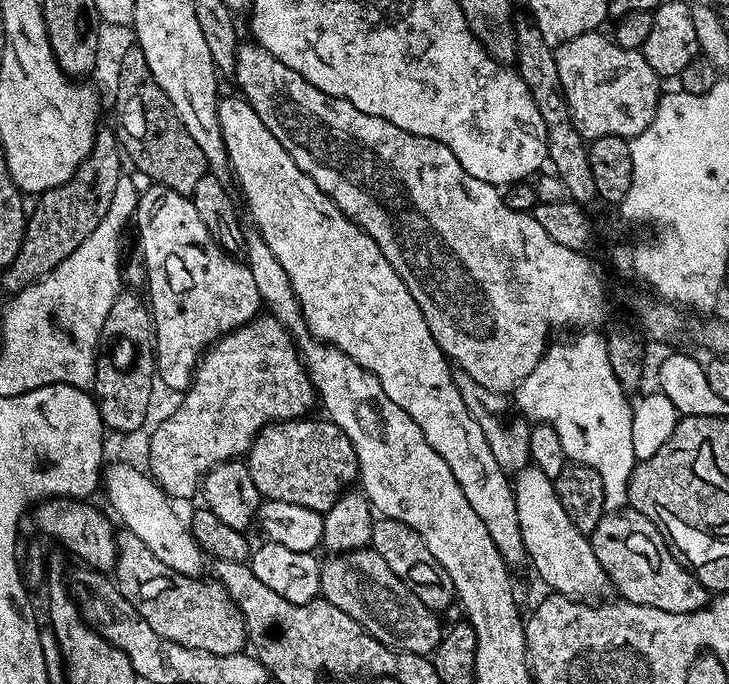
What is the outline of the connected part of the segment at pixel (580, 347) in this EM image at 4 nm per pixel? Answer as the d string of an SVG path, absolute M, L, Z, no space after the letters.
M584 330L576 341L564 340L561 344L549 343L544 349L544 356L534 366L530 374L514 389L514 404L521 408L529 421L537 424L548 424L562 438L562 450L565 457L573 463L592 467L602 478L605 491L605 506L608 512L619 512L628 504L628 483L630 474L638 463L634 454L634 438L631 435L633 426L631 401L620 400L621 386L612 375L608 357L608 341L596 330Z

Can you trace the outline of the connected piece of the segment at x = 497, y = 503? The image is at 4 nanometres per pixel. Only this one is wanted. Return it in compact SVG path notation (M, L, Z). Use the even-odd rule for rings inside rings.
M221 95L216 101L218 122L222 130L222 142L226 146L228 166L231 175L236 176L236 184L244 195L244 204L252 215L255 231L270 246L270 252L278 262L282 262L282 270L286 270L286 278L290 278L290 286L300 303L300 312L309 332L317 340L342 350L358 366L372 372L378 382L382 382L382 390L390 394L390 402L398 402L414 422L422 430L426 442L438 450L442 462L450 466L450 474L462 486L462 494L466 494L466 502L474 509L474 514L482 518L482 526L494 538L494 546L498 546L498 554L502 554L504 563L509 566L525 563L526 553L522 542L522 526L518 522L518 506L516 490L509 473L498 466L490 446L486 442L486 434L482 434L482 426L474 422L470 410L466 410L466 402L462 402L462 394L458 394L458 386L454 386L453 369L444 351L438 346L434 334L430 334L430 326L426 326L426 318L414 302L406 282L386 262L386 254L378 250L374 238L370 238L349 218L318 185L305 174L290 158L290 154L266 130L262 118L249 106L247 100L236 96Z

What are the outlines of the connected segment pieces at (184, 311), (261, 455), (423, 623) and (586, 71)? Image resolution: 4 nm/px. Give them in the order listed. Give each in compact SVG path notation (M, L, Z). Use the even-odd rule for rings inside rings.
M152 184L140 192L140 203L136 205L134 228L140 231L140 244L144 247L144 268L148 271L148 296L152 323L154 325L154 355L156 376L168 388L184 390L191 385L193 371L206 346L216 343L227 332L249 324L261 315L262 301L254 274L250 274L247 263L240 264L225 252L216 239L206 230L198 210L194 210L189 197L178 194L161 184Z
M327 418L312 419L265 424L246 453L246 463L264 500L294 502L323 514L357 483L360 471L354 446L339 426Z
M369 546L358 548L355 552L332 554L327 558L329 560L323 561L320 570L320 596L323 599L338 606L338 610L350 614L350 618L361 624L364 631L385 644L387 648L393 648L395 652L409 652L415 656L428 656L435 652L442 635L440 620L436 617L439 615L426 607L418 598L418 594L414 594L412 587L405 584L402 578L398 578L398 574L394 574L394 570L386 566L386 558L382 558L382 554L378 554Z
M603 31L587 32L578 38L570 38L570 42L555 45L558 62L558 78L562 78L562 90L566 94L566 102L570 106L570 118L585 141L591 142L603 136L622 136L631 138L642 134L656 113L656 107L662 95L661 77L646 62L643 51L635 48L618 46L615 39L603 36Z

